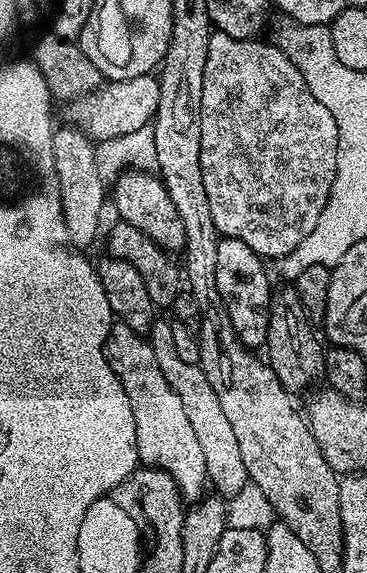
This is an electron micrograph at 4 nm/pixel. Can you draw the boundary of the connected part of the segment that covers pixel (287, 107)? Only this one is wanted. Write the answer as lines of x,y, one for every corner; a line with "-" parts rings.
221,31
210,37
210,50
206,53
206,73
202,77
202,185
206,185
206,201
210,201
210,217
214,221
217,232
221,236
246,241
254,253
258,253
265,261
279,261
284,256
298,249
310,233
314,233
314,225
318,225
318,217
326,209
326,201
332,192
334,177
338,169
338,125
334,125
334,116
326,110
326,105
310,93
304,80
304,74
280,52
279,47
271,42
260,43
255,39
239,39

